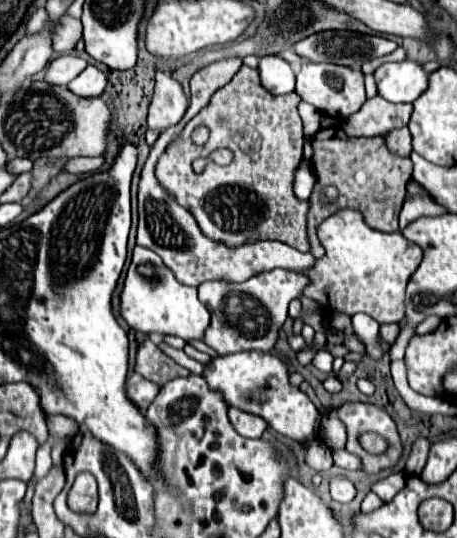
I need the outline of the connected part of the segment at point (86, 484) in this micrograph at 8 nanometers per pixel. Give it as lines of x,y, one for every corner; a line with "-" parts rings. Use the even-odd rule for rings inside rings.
80,472
76,476
74,486
68,492
68,506
72,512
94,512
98,504
98,492
96,492
96,480
90,472

